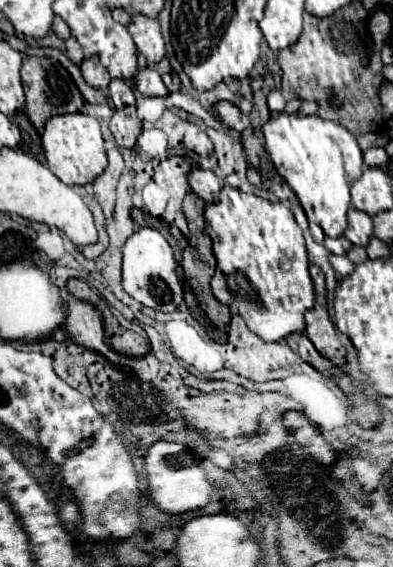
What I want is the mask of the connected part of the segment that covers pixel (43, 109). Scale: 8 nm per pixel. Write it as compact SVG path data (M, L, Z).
M26 56L22 64L22 86L26 94L26 112L30 122L38 132L44 132L44 124L48 118L66 112L78 112L84 104L80 90L76 88L72 76L54 60L42 56Z

